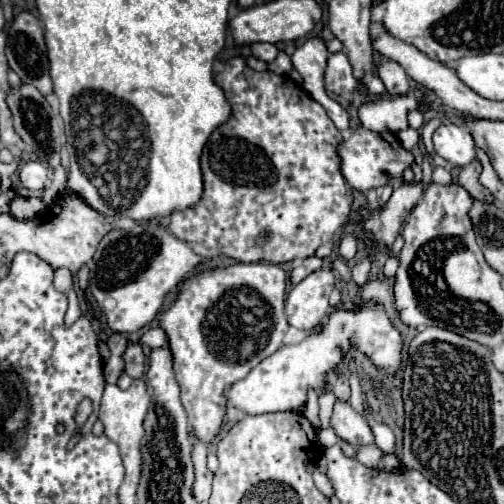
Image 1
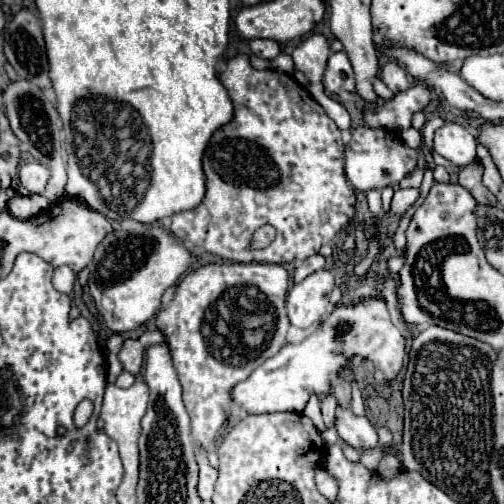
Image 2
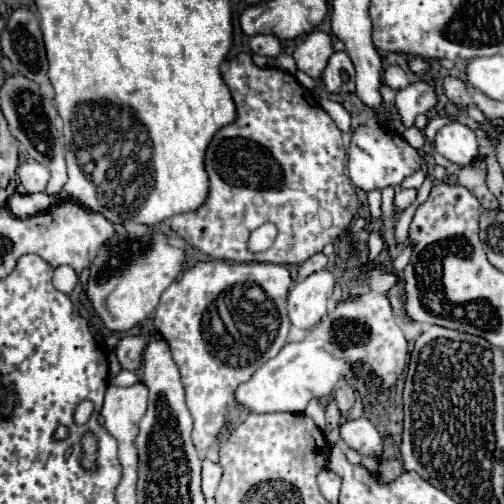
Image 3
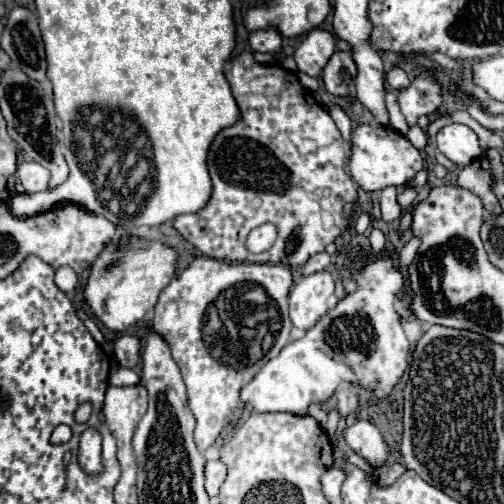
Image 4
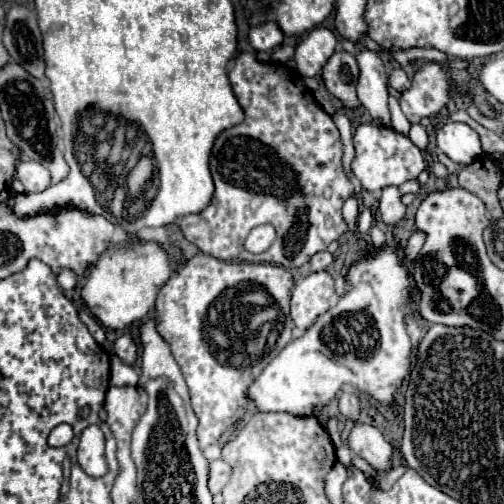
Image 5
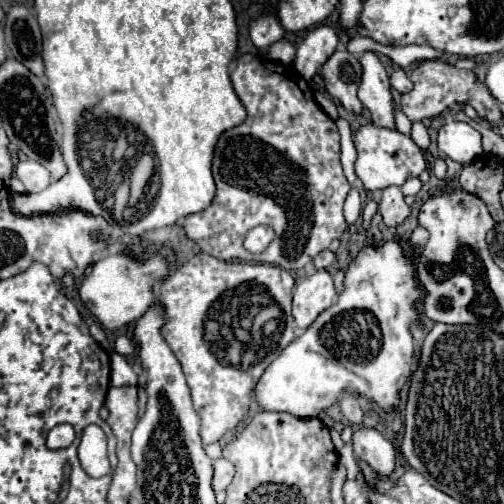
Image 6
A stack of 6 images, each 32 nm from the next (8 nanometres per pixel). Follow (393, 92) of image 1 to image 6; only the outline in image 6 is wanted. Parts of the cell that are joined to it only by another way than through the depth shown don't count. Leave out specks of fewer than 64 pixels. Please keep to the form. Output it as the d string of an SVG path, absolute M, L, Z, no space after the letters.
M396 68L390 76L390 82L392 82L392 88L398 90L400 94L404 92L410 92L412 90L412 80L406 76L406 72L402 68Z

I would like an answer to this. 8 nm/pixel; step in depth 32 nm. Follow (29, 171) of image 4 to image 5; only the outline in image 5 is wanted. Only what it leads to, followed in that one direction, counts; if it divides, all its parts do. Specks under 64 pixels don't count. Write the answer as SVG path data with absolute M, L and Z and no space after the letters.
M24 160L16 166L16 176L24 184L26 192L42 192L50 186L50 172L34 160Z

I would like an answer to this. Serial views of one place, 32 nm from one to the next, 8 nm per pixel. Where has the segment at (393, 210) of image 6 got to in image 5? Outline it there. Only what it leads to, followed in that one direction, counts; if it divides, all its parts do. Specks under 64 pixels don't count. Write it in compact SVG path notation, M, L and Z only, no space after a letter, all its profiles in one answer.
M388 186L388 188L382 190L378 210L380 210L380 216L382 216L384 224L388 224L388 226L394 226L400 220L404 220L406 206L402 204L402 194L396 186Z

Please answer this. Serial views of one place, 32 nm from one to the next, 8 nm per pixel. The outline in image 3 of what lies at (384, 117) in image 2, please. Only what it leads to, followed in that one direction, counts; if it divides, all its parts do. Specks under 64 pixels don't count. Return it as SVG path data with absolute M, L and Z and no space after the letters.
M424 78L416 80L404 90L398 90L396 94L396 106L402 114L402 122L410 128L414 126L414 120L418 114L430 112L438 104L436 86L432 82L426 82Z

